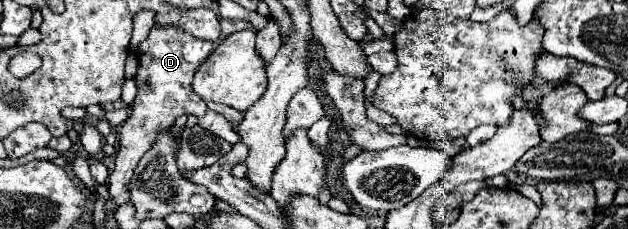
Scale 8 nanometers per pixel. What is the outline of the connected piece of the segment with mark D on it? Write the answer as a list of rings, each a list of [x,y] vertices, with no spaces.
[[[221,18],[219,22],[221,22],[221,38],[217,42],[193,38],[193,36],[185,34],[181,28],[161,28],[161,26],[157,26],[149,32],[147,40],[139,44],[139,52],[137,52],[139,70],[137,70],[137,76],[135,76],[139,92],[137,92],[137,98],[133,102],[131,116],[121,124],[121,130],[119,130],[119,150],[117,150],[117,156],[115,156],[115,168],[109,176],[109,194],[115,200],[115,204],[109,206],[111,210],[117,210],[119,204],[129,202],[127,184],[129,184],[133,172],[135,172],[137,162],[155,144],[155,138],[163,130],[173,126],[177,116],[193,114],[203,128],[225,138],[229,144],[239,142],[239,136],[233,130],[233,124],[227,122],[217,112],[209,110],[207,104],[191,88],[191,78],[193,78],[195,70],[209,58],[209,54],[221,44],[221,40],[225,40],[231,32],[251,28],[247,22],[241,22],[241,20],[223,20]]]

